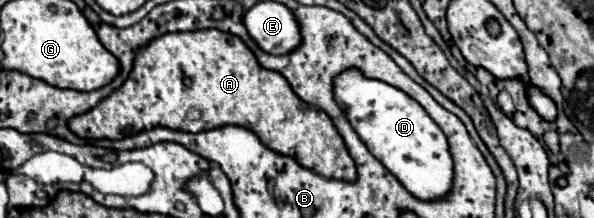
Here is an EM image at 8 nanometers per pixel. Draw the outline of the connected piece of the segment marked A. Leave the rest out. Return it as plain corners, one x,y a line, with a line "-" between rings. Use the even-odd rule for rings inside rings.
218,28
154,38
136,52
130,78
96,108
74,116
70,130
80,138
122,140
156,126
202,132
226,124
252,130
268,148
292,156
300,166
324,178
344,182
358,178
356,162
330,116
300,100
282,74
262,68
238,36

